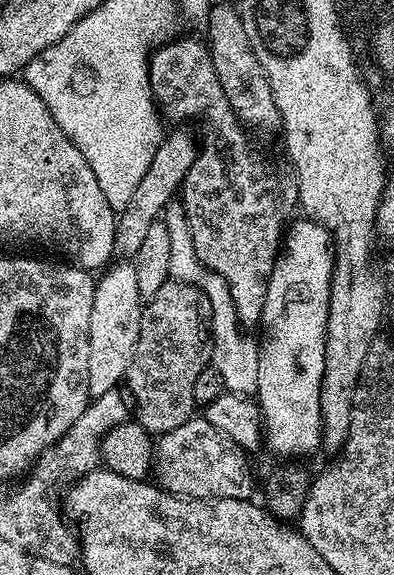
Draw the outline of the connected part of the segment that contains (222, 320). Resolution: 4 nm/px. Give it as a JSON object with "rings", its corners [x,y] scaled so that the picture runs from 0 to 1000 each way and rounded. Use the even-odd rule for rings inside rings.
{"rings":[[[439,350],[419,360],[416,386],[431,407],[429,483],[500,499],[538,532],[536,544],[543,534],[538,551],[533,544],[538,586],[538,623],[533,628],[538,637],[563,656],[576,678],[609,687],[642,689],[655,670],[657,598],[645,590],[640,593],[635,588],[614,584],[617,574],[571,485],[536,478],[536,473],[503,454],[500,442],[492,440],[480,388],[470,384],[467,358],[459,351]]]}

